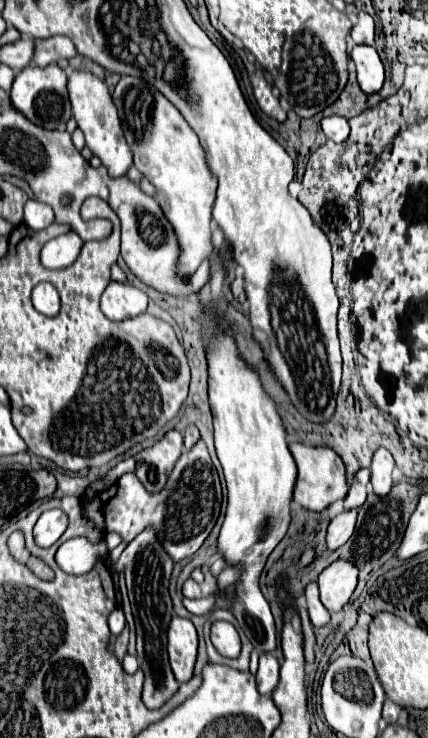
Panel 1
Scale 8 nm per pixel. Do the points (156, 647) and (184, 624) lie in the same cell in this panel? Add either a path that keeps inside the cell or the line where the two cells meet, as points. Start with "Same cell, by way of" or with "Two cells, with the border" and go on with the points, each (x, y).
Two cells, with the border (174, 614), (167, 631), (167, 651), (172, 672), (174, 673), (174, 676), (176, 677), (176, 680), (179, 683)

